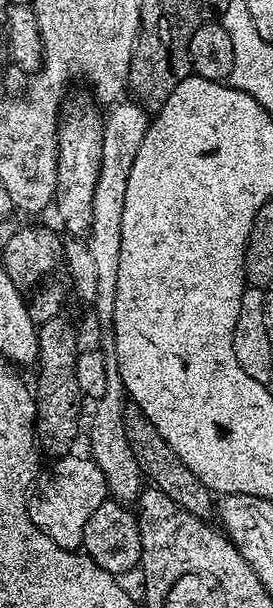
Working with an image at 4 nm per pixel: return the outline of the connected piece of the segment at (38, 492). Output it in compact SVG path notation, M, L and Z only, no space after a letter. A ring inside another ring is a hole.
M62 456L51 461L54 463L50 470L43 469L35 477L28 487L26 511L32 524L36 524L36 528L48 536L48 540L60 544L60 548L65 550L77 551L82 545L84 524L88 524L88 516L92 516L92 512L96 512L96 508L107 501L108 495L106 481L94 459L89 456L72 457Z

